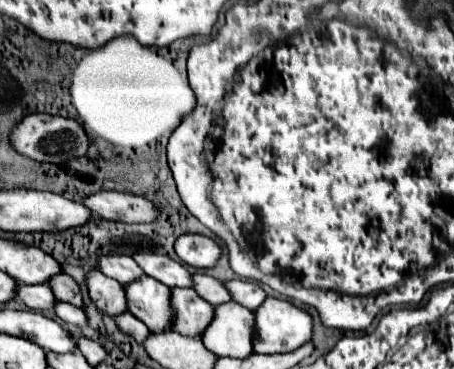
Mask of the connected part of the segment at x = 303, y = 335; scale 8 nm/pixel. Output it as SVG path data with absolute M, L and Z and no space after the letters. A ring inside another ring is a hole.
M267 297L265 303L255 311L255 353L289 353L309 343L313 337L313 319L307 311L295 307L289 301Z

